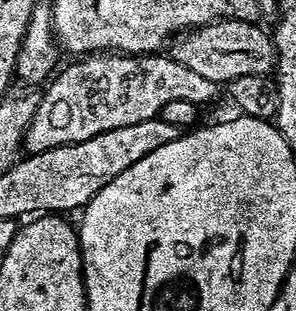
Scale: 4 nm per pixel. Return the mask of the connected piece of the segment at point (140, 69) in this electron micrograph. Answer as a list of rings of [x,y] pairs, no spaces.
[[[93,53],[77,58],[69,67],[63,67],[43,88],[37,112],[24,135],[22,147],[25,152],[90,141],[90,137],[98,137],[98,133],[110,133],[110,129],[150,121],[157,118],[162,105],[170,105],[170,101],[190,101],[197,105],[212,103],[218,91],[214,81],[194,73],[194,69],[186,65],[178,65],[178,61],[174,61],[168,53]]]

